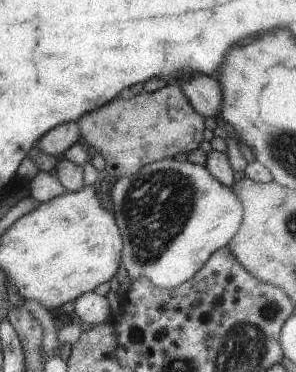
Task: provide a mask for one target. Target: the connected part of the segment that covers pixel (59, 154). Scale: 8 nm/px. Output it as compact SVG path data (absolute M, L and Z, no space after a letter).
M64 122L44 133L34 147L44 151L45 155L52 155L57 159L63 159L64 153L78 140L81 140L80 126L78 122Z

